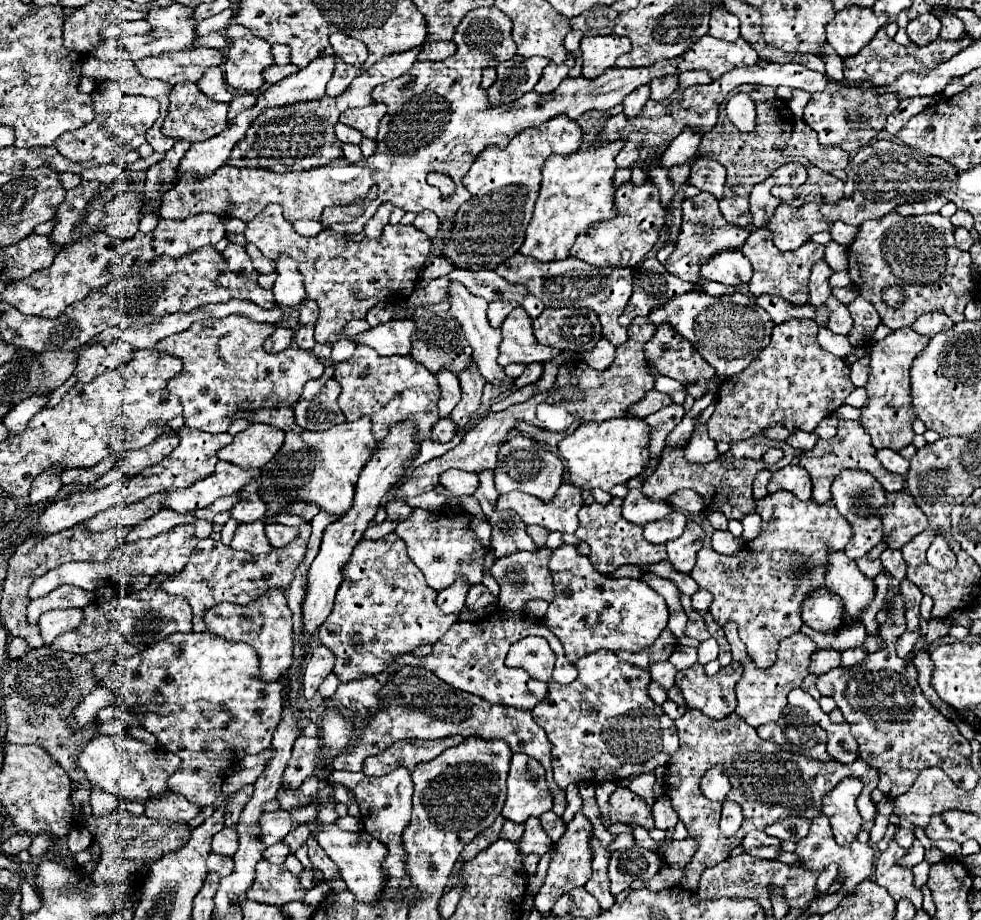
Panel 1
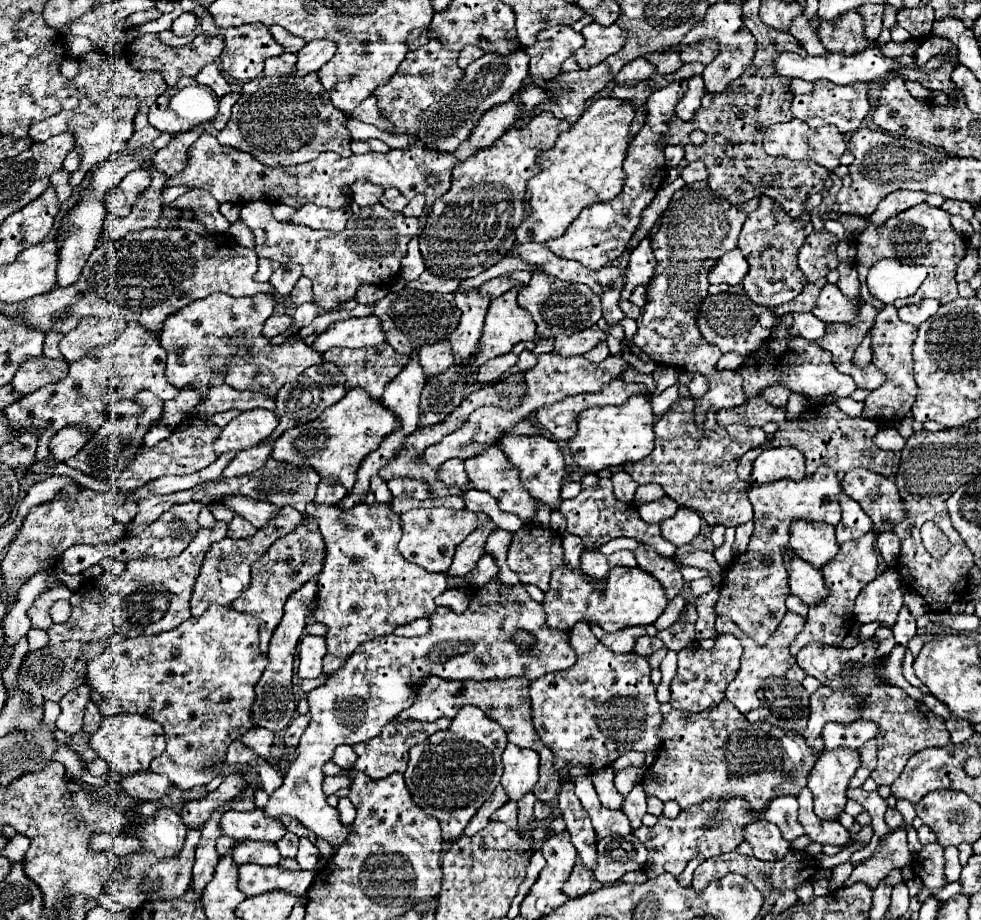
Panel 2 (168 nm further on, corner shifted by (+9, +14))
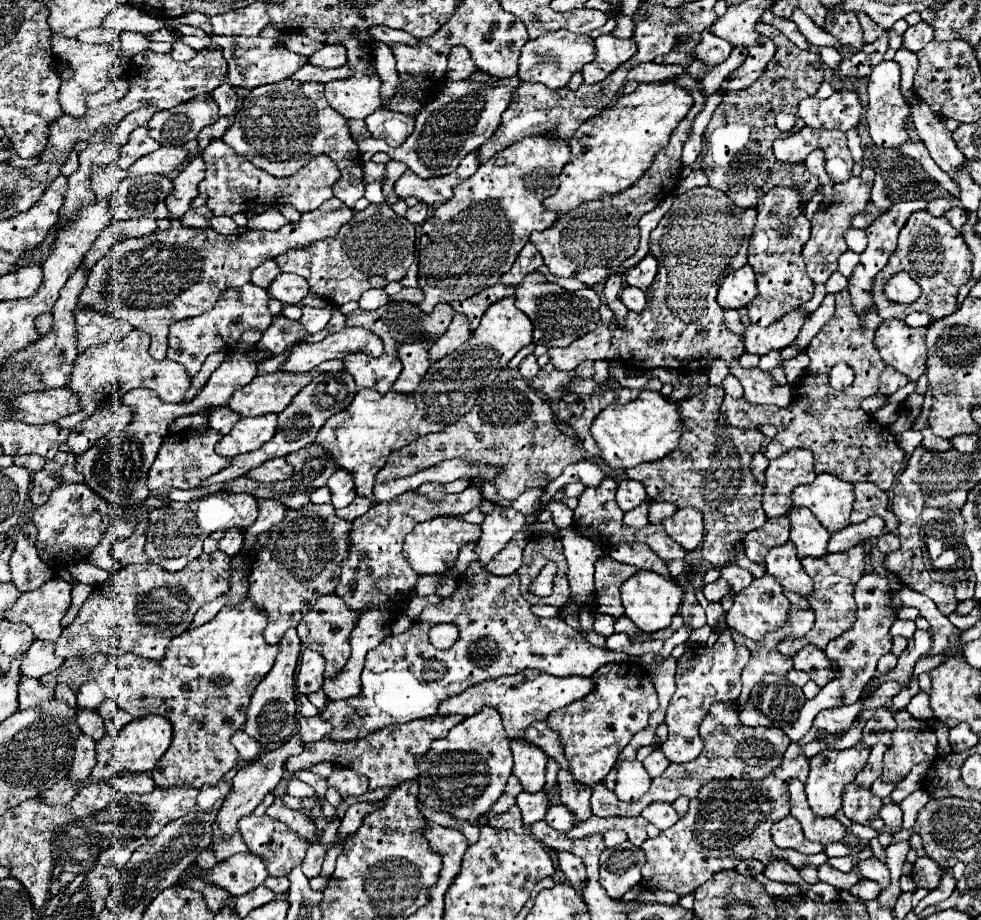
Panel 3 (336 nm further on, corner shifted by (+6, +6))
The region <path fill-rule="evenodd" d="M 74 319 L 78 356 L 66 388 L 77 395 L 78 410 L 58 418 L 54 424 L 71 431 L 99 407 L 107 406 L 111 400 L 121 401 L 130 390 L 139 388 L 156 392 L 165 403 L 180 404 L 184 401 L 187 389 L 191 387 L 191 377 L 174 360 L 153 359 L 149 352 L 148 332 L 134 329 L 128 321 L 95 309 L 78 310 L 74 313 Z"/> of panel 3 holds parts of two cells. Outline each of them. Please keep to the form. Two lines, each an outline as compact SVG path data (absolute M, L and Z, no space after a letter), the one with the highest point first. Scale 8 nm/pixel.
M95 309L78 310L74 319L78 354L93 346L117 341L134 330L128 321Z
M134 329L117 341L106 342L88 348L75 359L71 381L67 389L77 395L78 410L71 415L55 420L54 424L71 431L83 419L92 416L99 407L107 406L111 400L121 401L130 390L147 388L157 393L165 403L180 404L184 401L187 389L191 387L191 377L179 363L164 358L154 360L149 352L150 335Z

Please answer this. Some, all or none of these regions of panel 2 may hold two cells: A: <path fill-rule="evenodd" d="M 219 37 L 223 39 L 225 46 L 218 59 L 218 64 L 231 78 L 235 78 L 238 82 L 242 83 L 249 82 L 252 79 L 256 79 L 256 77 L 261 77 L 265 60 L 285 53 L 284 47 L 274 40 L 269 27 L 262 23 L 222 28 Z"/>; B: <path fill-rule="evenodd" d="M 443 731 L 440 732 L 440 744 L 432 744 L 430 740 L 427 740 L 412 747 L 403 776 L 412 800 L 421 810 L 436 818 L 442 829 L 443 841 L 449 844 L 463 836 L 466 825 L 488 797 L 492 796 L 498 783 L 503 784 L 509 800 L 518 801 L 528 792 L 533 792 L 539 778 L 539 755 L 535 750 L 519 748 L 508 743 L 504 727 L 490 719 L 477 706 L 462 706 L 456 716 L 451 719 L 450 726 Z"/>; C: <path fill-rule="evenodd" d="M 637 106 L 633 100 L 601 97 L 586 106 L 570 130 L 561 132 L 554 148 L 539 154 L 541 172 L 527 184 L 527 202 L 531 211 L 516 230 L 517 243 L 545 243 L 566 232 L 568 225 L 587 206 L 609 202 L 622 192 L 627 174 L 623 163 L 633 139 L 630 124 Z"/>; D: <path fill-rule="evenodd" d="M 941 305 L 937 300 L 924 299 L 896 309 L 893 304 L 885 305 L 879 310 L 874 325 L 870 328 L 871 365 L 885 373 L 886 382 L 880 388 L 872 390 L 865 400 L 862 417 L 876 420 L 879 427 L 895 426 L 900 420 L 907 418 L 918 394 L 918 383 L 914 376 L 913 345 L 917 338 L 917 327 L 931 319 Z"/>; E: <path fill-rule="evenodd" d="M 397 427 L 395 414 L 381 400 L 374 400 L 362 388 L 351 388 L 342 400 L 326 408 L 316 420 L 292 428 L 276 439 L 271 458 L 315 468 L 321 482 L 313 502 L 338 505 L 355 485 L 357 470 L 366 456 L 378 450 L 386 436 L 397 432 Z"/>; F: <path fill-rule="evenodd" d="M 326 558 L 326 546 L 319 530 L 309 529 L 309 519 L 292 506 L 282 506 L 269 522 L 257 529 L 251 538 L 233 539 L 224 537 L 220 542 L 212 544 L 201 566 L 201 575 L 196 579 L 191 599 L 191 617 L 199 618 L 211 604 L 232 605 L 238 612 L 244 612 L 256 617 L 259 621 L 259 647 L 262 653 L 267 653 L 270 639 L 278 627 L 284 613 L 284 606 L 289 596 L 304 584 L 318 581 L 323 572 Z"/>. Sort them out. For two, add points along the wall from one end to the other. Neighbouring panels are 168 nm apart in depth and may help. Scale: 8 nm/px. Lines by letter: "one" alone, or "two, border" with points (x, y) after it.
A: one
B: two, border (507, 742), (500, 758), (502, 765), (501, 782)
C: one
D: two, border (897, 309), (897, 315), (903, 321), (912, 323), (916, 327)
E: two, border (321, 479), (324, 477), (337, 479), (349, 490)
F: two, border (303, 515), (298, 525), (281, 535), (250, 566), (248, 587), (230, 604)

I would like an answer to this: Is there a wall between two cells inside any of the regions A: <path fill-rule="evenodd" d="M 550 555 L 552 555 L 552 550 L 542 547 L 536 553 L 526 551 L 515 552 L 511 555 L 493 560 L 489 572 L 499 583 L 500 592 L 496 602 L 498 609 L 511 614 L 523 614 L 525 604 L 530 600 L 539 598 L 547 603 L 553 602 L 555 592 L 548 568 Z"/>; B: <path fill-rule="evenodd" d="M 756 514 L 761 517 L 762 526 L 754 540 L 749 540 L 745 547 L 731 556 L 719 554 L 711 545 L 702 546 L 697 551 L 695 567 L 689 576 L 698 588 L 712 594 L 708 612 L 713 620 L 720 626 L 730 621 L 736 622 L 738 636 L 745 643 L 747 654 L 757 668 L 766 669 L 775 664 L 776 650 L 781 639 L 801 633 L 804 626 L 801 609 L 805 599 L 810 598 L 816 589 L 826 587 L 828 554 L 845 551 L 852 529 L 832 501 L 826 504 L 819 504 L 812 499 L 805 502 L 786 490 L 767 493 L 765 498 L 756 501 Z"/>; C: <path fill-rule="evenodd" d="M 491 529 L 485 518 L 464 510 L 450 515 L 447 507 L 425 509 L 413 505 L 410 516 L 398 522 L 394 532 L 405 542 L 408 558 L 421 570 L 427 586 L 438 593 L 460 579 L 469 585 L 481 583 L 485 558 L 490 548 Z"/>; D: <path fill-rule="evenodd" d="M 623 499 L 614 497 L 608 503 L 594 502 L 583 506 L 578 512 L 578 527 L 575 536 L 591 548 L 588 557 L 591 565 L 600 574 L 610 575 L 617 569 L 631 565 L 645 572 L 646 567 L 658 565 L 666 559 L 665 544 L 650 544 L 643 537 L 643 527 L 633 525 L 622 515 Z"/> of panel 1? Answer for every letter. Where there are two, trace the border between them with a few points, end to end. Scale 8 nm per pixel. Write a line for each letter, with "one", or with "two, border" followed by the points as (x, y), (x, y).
A: one
B: one
C: one
D: one

